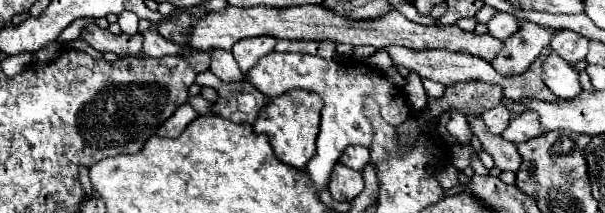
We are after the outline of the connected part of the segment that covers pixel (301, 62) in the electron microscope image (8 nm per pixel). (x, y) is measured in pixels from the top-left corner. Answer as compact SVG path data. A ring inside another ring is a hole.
M271 52L263 56L247 72L247 80L261 94L269 98L281 96L293 88L303 88L303 90L315 92L323 100L323 110L321 110L323 122L321 122L321 132L317 136L317 154L307 164L307 176L315 192L321 192L329 184L329 174L333 166L339 162L339 156L347 146L359 144L369 148L373 144L373 126L363 110L365 98L375 98L375 102L381 106L383 120L389 122L391 126L399 126L411 114L411 108L407 106L407 100L401 88L387 82L381 70L363 62L333 62L333 60L325 60L309 54Z

